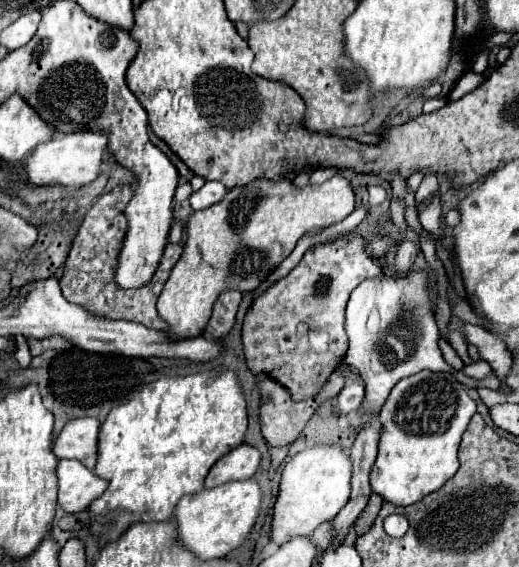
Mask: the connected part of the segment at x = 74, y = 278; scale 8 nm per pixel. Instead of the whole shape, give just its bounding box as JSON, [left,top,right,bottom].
[60,186,184,330]

